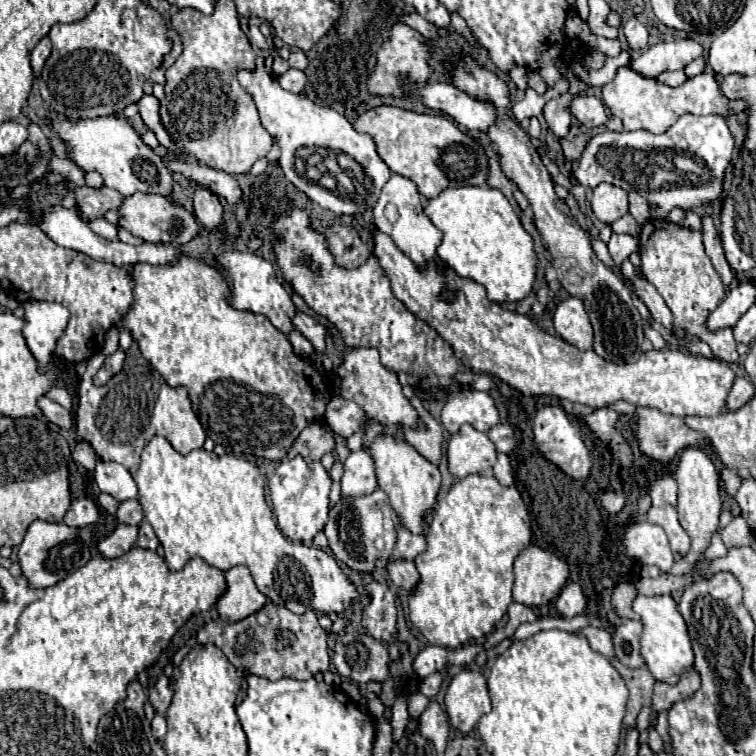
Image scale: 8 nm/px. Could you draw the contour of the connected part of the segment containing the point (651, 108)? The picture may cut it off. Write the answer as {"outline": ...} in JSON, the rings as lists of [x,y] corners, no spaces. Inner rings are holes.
{"outline":[[[622,66],[618,68],[614,80],[602,86],[602,96],[610,114],[624,122],[624,130],[644,128],[654,134],[666,132],[682,114],[716,114],[728,118],[748,110],[748,104],[744,100],[728,100],[720,92],[720,82],[716,74],[698,74],[694,78],[688,78],[682,86],[672,88],[658,82],[656,78],[646,78],[638,72],[632,72],[630,66]]]}

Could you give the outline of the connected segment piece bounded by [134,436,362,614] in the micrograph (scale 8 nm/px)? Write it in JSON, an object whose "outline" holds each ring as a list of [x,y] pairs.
{"outline":[[[154,436],[142,452],[134,480],[140,488],[138,500],[144,518],[152,524],[170,570],[184,568],[194,556],[222,572],[232,566],[246,566],[256,588],[270,602],[294,614],[306,610],[340,614],[360,602],[358,586],[342,572],[336,558],[316,546],[294,544],[282,536],[266,504],[264,478],[244,458],[216,456],[202,448],[182,456],[164,436]]]}

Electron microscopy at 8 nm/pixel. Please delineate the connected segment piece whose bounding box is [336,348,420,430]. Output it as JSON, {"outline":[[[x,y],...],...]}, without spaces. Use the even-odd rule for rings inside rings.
{"outline":[[[354,348],[352,352],[344,352],[344,364],[336,370],[336,390],[346,400],[360,404],[360,408],[370,418],[384,426],[400,424],[412,430],[420,426],[420,416],[410,404],[410,400],[402,394],[402,386],[398,382],[396,372],[382,366],[376,348]]]}

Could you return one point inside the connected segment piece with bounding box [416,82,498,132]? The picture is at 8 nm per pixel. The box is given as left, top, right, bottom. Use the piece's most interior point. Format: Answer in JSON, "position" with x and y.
{"position":[472,114]}

